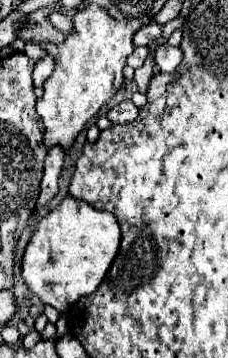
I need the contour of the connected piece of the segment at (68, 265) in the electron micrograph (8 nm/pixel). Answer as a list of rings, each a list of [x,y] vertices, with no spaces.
[[[67,196],[55,210],[51,210],[41,222],[39,230],[33,232],[25,256],[23,256],[23,280],[27,282],[29,290],[37,294],[45,304],[53,306],[57,312],[69,310],[73,302],[77,302],[83,296],[89,296],[97,290],[97,286],[103,282],[113,258],[117,256],[121,242],[121,228],[117,218],[111,212],[97,210],[89,206],[83,200],[77,200],[73,196]]]

